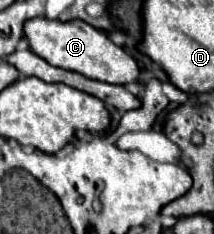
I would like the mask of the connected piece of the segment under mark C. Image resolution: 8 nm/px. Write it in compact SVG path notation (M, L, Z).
M36 17L36 19L30 19L24 25L24 29L26 29L26 39L30 41L32 51L54 67L76 71L88 79L114 83L114 85L136 83L140 79L140 67L136 59L128 55L122 47L114 45L104 31L80 19L62 23L62 21L52 21L46 17Z

